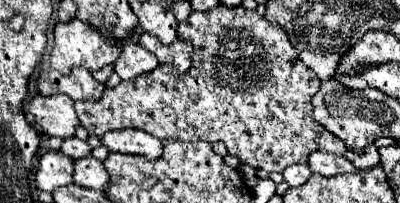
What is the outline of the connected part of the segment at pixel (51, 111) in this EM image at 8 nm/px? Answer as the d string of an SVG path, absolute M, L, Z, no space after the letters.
M67 94L55 96L35 96L27 108L29 114L35 116L35 124L47 136L57 138L73 138L79 128L79 118L75 112L75 102Z

